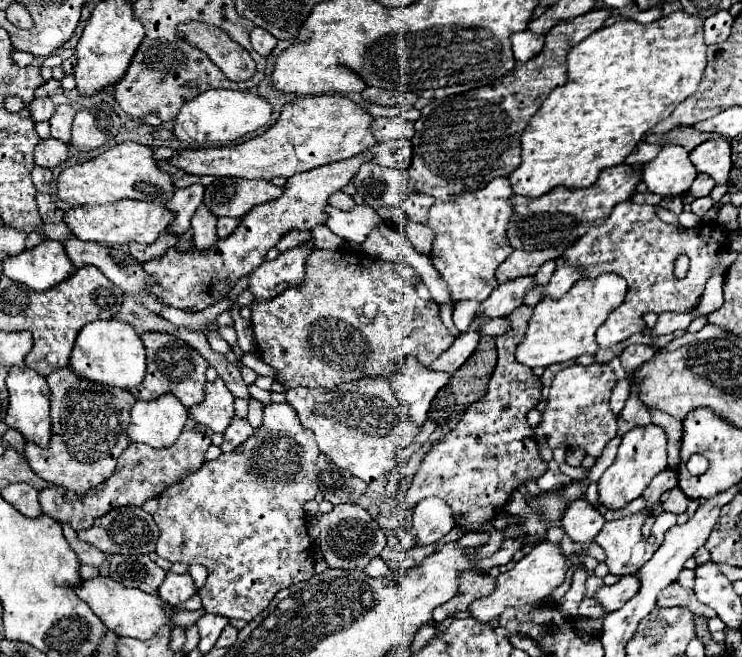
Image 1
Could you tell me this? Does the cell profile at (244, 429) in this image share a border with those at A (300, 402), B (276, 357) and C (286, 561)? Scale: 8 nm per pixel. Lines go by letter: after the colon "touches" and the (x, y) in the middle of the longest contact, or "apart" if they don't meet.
A: apart
B: apart
C: touches (239, 445)

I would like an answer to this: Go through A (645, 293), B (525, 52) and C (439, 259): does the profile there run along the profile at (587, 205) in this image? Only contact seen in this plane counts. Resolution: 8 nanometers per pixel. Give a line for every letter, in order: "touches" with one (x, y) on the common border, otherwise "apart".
A: touches (604, 222)
B: apart
C: touches (508, 222)

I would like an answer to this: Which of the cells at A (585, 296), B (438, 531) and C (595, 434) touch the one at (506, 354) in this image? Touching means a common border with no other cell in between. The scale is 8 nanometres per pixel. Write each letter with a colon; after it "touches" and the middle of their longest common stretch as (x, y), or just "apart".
A: touches (521, 341)
B: touches (441, 500)
C: touches (533, 436)

